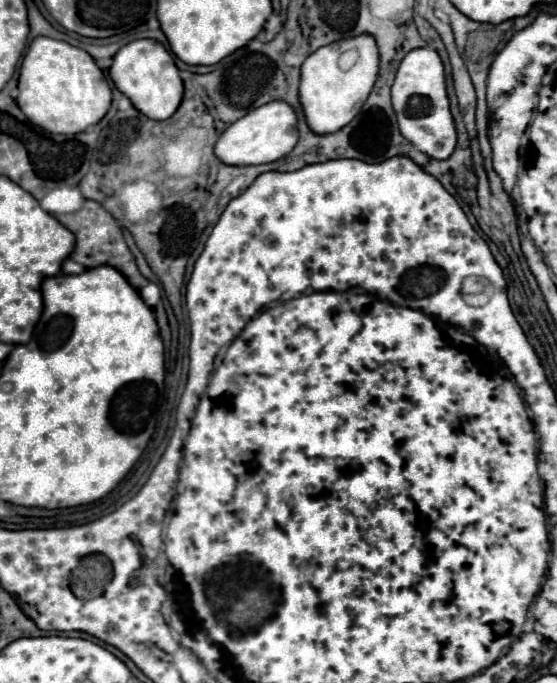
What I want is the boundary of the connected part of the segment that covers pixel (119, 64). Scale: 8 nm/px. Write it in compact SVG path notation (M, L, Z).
M136 39L124 45L114 55L110 77L114 85L132 101L132 105L148 119L170 119L182 101L184 87L178 75L178 67L166 47L156 39Z

